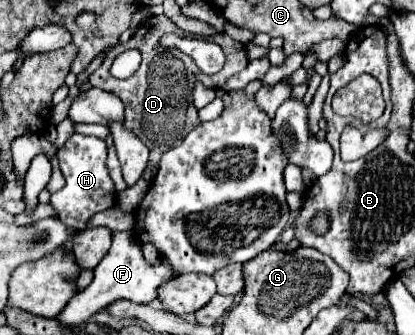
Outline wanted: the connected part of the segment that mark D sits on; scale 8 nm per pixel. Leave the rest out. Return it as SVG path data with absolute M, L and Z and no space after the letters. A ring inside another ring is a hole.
M146 19L136 29L136 35L126 45L116 45L112 51L108 51L102 65L94 73L90 73L90 77L88 77L88 81L94 87L110 91L110 93L114 93L116 97L122 99L122 103L126 107L124 109L126 111L126 127L132 133L136 133L140 137L140 141L150 149L148 167L146 167L146 171L142 175L146 181L152 181L152 173L158 167L160 155L164 151L168 151L174 143L180 143L188 135L188 131L192 131L192 127L200 125L198 111L192 105L194 81L200 79L206 87L218 89L218 87L224 85L224 81L228 77L232 77L234 73L242 71L248 65L246 45L236 41L236 47L228 47L228 51L224 51L224 55L226 55L224 69L220 73L216 73L216 75L204 75L204 73L200 73L200 69L196 67L196 63L190 57L186 57L186 63L184 63L182 59L178 59L170 51L162 51L158 47L160 37L162 37L162 19L158 19L158 25L150 25L150 19ZM126 49L138 49L142 53L142 63L140 63L138 71L132 77L116 79L116 77L110 75L110 65L112 65L114 57L120 55ZM150 169L154 169L154 171L150 171Z

